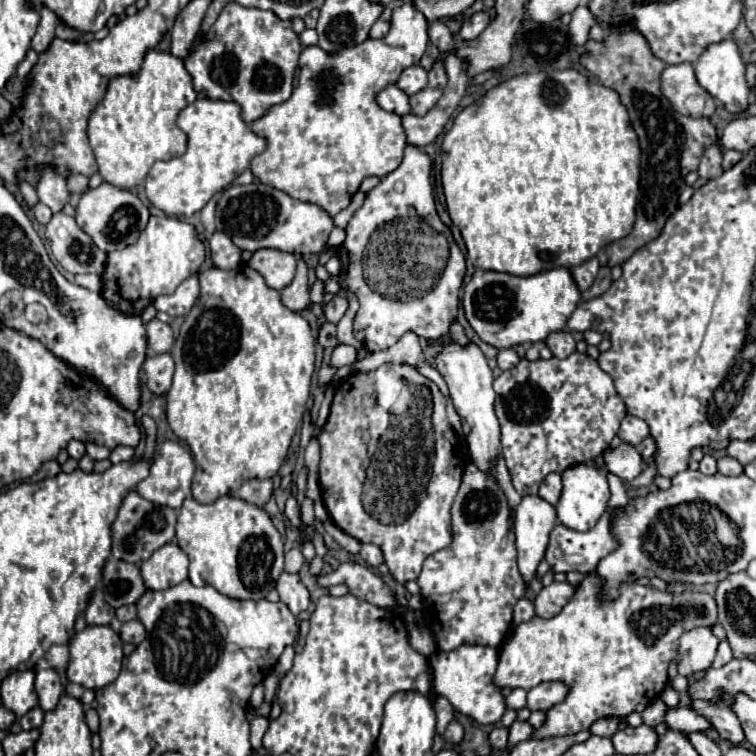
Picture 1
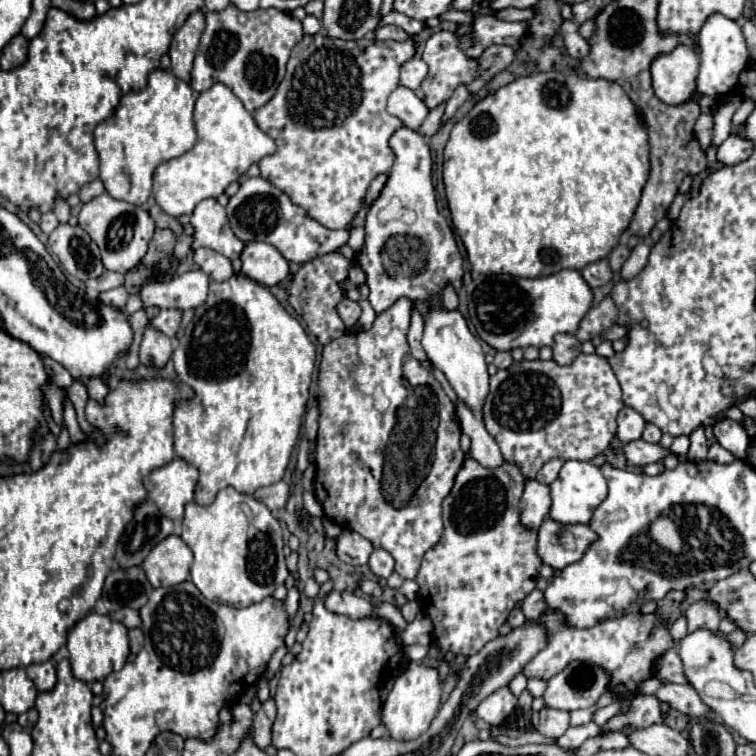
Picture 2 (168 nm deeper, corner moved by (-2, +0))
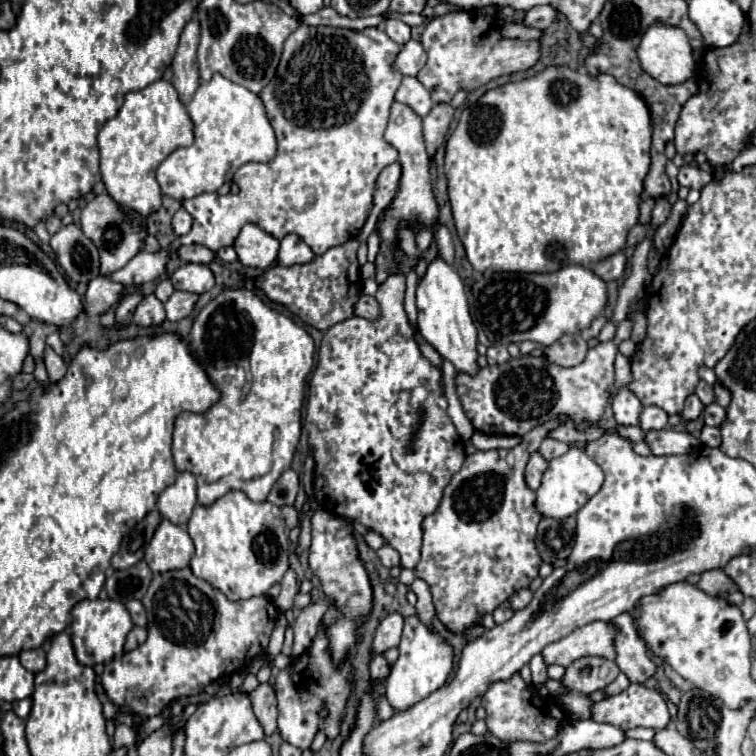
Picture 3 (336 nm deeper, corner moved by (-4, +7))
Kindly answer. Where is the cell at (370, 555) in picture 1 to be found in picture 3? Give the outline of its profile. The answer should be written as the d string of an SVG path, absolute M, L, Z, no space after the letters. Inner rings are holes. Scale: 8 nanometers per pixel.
M389 544L381 546L381 548L377 550L377 556L379 556L379 560L381 560L381 564L383 564L385 568L399 566L399 552L397 552L395 548L391 548Z

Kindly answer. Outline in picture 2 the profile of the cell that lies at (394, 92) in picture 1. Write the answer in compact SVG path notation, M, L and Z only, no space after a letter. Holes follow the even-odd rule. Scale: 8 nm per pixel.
M401 85L389 95L387 111L397 119L401 119L405 127L411 127L411 129L419 129L429 113L427 105L411 89Z

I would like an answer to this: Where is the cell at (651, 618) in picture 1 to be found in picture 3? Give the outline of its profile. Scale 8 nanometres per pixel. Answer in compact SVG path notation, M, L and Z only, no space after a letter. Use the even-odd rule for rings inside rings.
M591 622L587 626L581 626L577 630L573 630L569 636L551 642L543 648L543 660L549 666L551 662L567 666L567 662L573 662L581 656L603 656L607 660L615 660L615 624L611 622Z

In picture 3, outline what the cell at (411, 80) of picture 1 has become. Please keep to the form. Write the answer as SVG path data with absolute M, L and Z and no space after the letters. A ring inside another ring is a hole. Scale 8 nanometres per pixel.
M409 40L409 42L401 48L401 52L397 54L395 66L399 68L399 72L401 72L403 76L417 76L425 62L427 62L427 54L425 54L421 42Z

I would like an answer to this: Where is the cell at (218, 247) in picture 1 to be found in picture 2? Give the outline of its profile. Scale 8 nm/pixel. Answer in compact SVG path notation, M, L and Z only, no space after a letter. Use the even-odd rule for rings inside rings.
M207 247L203 249L195 249L193 253L193 261L201 267L201 271L205 271L213 281L225 281L233 275L231 269L231 261L225 259L223 255L217 255L215 251L209 251Z

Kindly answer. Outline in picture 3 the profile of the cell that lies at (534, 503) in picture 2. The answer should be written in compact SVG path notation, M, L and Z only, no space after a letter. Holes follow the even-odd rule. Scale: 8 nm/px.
M533 452L531 458L529 458L529 462L527 462L527 468L525 468L525 482L527 482L527 486L533 492L539 488L545 470L547 470L547 462L541 458L539 452Z

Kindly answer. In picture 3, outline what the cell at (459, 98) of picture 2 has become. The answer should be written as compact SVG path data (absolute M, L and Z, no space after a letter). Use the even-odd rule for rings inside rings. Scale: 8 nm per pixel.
M435 104L431 112L423 118L423 136L425 136L429 156L433 156L435 150L445 142L453 114L455 108L451 104Z

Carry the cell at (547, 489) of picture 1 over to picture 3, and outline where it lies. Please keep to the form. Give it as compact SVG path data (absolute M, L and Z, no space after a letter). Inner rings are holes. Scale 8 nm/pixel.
M545 438L545 440L541 442L541 446L539 446L539 454L541 454L547 462L551 462L551 460L557 458L557 456L563 456L567 450L569 450L569 446L567 446L565 442L551 440L551 438Z

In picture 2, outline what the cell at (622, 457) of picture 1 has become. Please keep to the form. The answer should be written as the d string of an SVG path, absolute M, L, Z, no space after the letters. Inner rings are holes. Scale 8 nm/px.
M635 439L627 443L623 449L629 465L637 465L637 467L643 467L647 463L659 463L671 453L671 449L661 447L661 443L647 443L643 439Z

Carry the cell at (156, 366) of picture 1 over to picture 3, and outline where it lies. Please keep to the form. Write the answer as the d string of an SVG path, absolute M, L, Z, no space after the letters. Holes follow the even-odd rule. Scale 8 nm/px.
M145 296L143 302L137 306L135 314L133 314L133 320L137 326L141 328L149 328L149 326L161 326L165 322L165 310L163 310L163 304L153 296Z

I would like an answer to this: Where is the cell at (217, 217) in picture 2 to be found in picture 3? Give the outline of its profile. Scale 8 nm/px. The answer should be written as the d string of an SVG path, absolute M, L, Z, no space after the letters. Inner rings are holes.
M301 24L301 28L297 28L285 40L277 74L259 94L279 140L277 156L271 162L243 164L233 176L233 182L239 186L239 194L221 196L215 192L205 192L191 200L183 200L183 208L193 216L191 234L177 238L167 250L157 254L147 254L145 250L141 250L127 266L113 272L109 280L135 286L153 282L165 272L169 256L177 252L179 246L203 244L217 252L225 246L233 246L235 236L239 236L241 228L249 222L257 224L261 230L279 240L285 234L293 232L301 236L315 254L323 254L329 248L355 238L369 216L373 204L373 188L379 172L385 166L397 162L399 156L397 150L383 138L393 104L393 94L403 78L403 74L395 68L395 56L399 54L399 50L401 46L395 44L381 28L365 28L361 32L355 32L331 26Z

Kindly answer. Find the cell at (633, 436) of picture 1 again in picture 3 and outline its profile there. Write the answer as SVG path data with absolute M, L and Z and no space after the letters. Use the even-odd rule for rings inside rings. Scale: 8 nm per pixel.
M619 390L611 400L615 420L621 426L639 426L639 412L643 410L643 404L631 390Z

